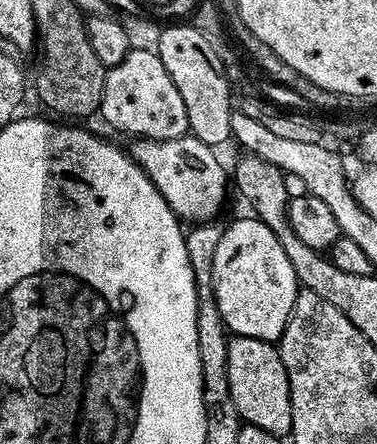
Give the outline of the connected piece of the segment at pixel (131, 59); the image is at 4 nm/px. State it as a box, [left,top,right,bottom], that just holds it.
[100,47,188,140]

